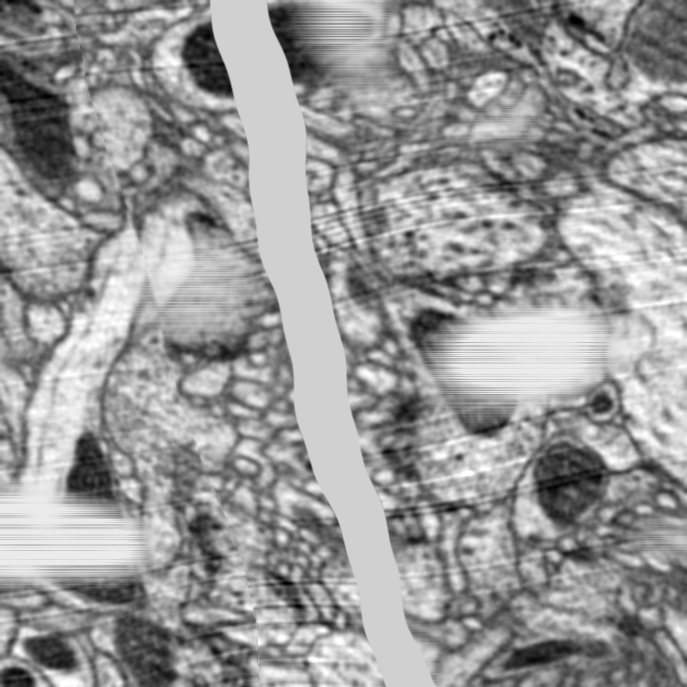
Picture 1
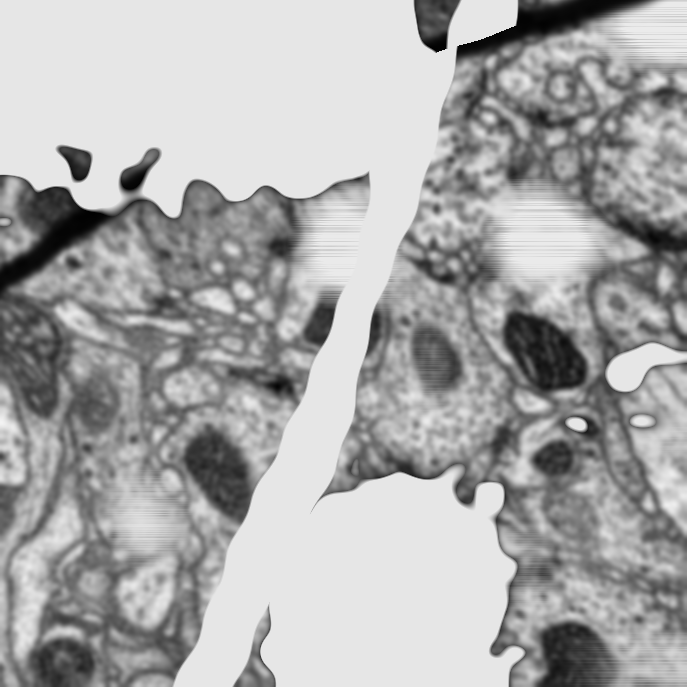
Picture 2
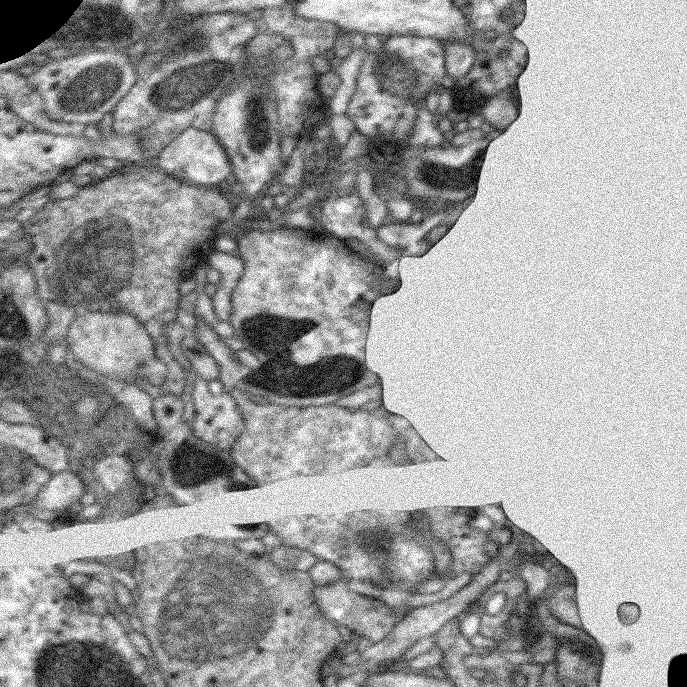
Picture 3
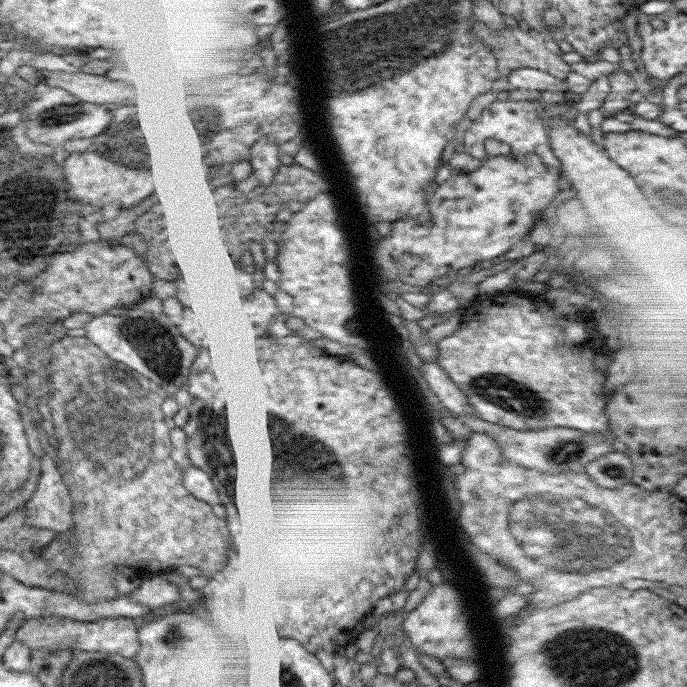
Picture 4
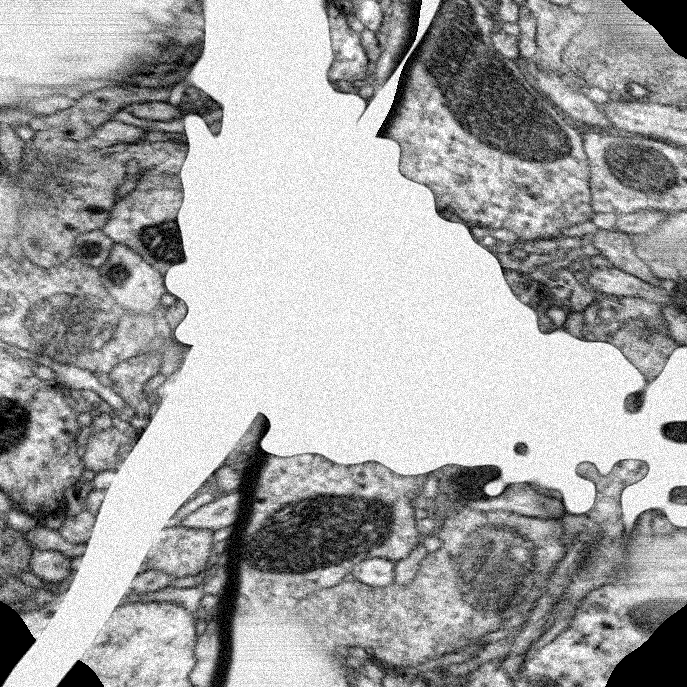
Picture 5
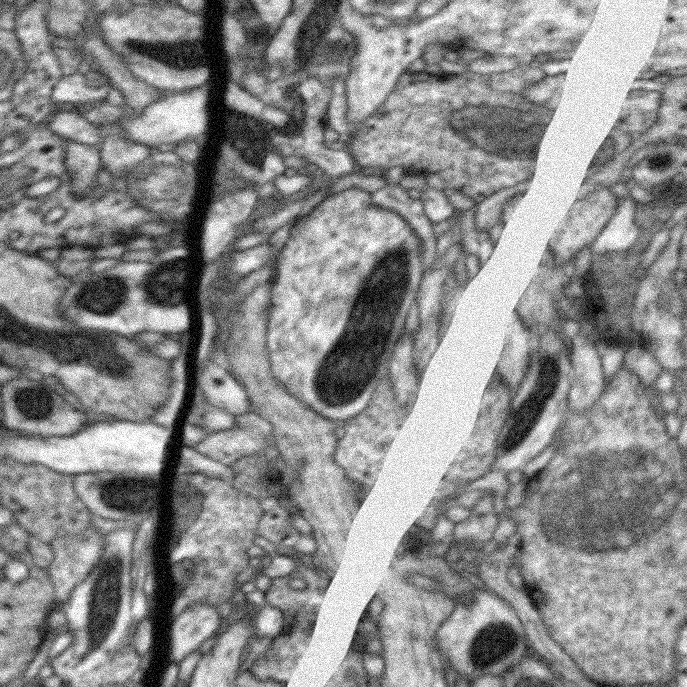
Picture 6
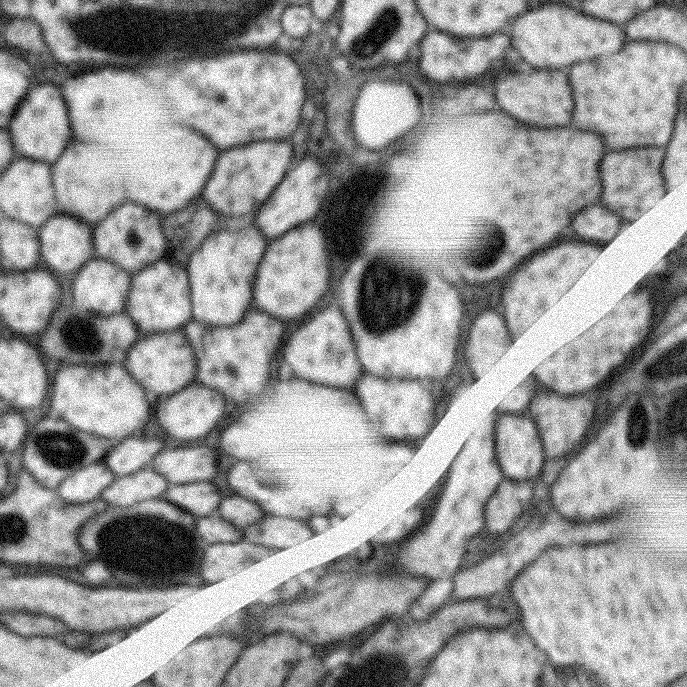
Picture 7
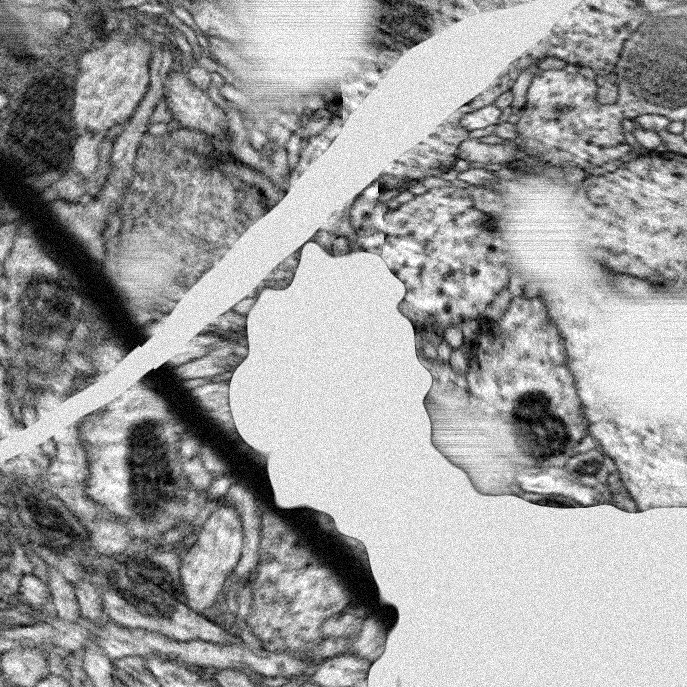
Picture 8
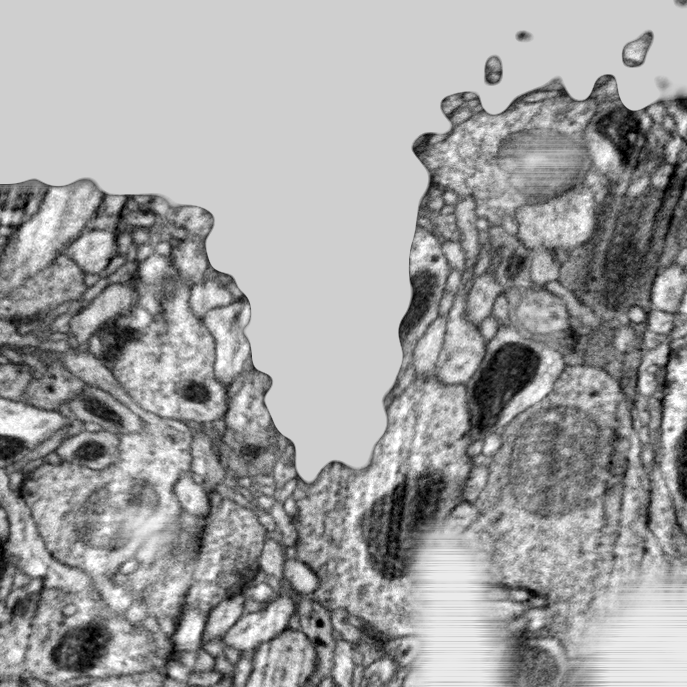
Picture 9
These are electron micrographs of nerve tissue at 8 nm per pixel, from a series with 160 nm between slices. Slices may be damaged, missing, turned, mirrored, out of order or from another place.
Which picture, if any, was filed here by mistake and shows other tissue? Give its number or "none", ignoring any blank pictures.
7

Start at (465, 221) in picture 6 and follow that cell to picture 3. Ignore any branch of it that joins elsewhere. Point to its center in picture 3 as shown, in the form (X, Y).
(193, 474)

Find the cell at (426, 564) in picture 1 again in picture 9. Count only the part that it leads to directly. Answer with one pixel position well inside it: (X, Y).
(279, 669)

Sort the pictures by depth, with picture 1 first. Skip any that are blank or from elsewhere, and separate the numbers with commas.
1, 8, 2, 5, 4, 9, 3, 6

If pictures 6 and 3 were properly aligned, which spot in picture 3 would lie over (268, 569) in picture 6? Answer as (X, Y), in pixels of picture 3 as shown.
(532, 568)

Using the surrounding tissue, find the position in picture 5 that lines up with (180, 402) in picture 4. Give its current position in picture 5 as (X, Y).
(421, 514)

